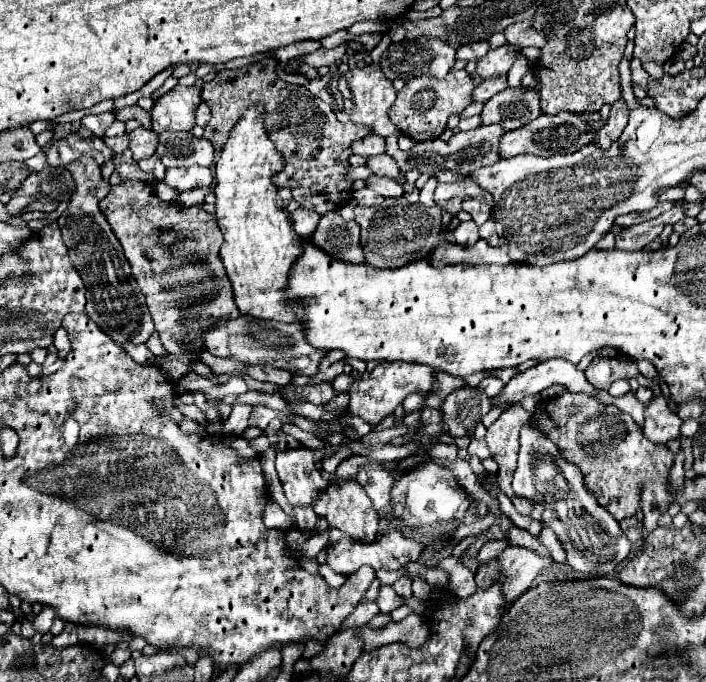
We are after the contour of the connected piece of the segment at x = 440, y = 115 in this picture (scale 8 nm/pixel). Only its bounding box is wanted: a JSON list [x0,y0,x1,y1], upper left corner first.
[390,72,474,142]

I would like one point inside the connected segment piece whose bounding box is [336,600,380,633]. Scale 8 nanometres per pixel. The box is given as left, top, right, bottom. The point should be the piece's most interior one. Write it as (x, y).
(365, 611)

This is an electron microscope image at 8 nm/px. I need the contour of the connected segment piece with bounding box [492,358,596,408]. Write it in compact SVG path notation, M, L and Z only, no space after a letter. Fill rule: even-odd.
M556 358L556 360L540 362L538 366L516 374L508 384L504 384L500 394L492 398L492 406L496 408L496 406L520 402L524 396L540 394L552 384L562 384L572 392L584 392L588 396L596 392L596 388L588 384L588 380L584 378L584 372L580 372L572 362Z

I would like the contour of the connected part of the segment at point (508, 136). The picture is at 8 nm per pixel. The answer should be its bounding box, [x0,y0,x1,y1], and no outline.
[498,112,604,158]

